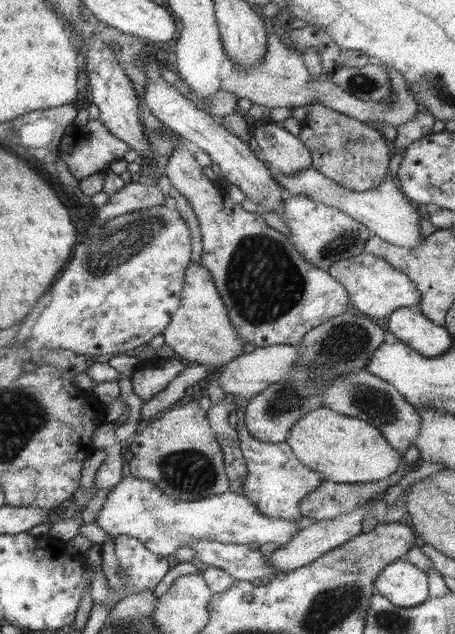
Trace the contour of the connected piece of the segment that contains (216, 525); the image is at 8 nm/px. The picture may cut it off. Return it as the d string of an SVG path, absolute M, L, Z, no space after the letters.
M126 473L107 493L99 513L97 513L94 522L105 532L106 539L100 544L101 567L103 577L111 591L119 595L126 589L126 573L118 564L118 557L115 551L115 537L127 535L140 540L144 546L161 557L167 557L175 553L175 549L183 547L188 541L216 541L217 543L231 543L235 545L245 545L248 543L276 543L278 547L289 541L294 535L297 535L299 519L295 521L271 519L265 515L241 493L227 491L210 495L200 500L180 500L162 492L153 482L146 479L137 478Z

